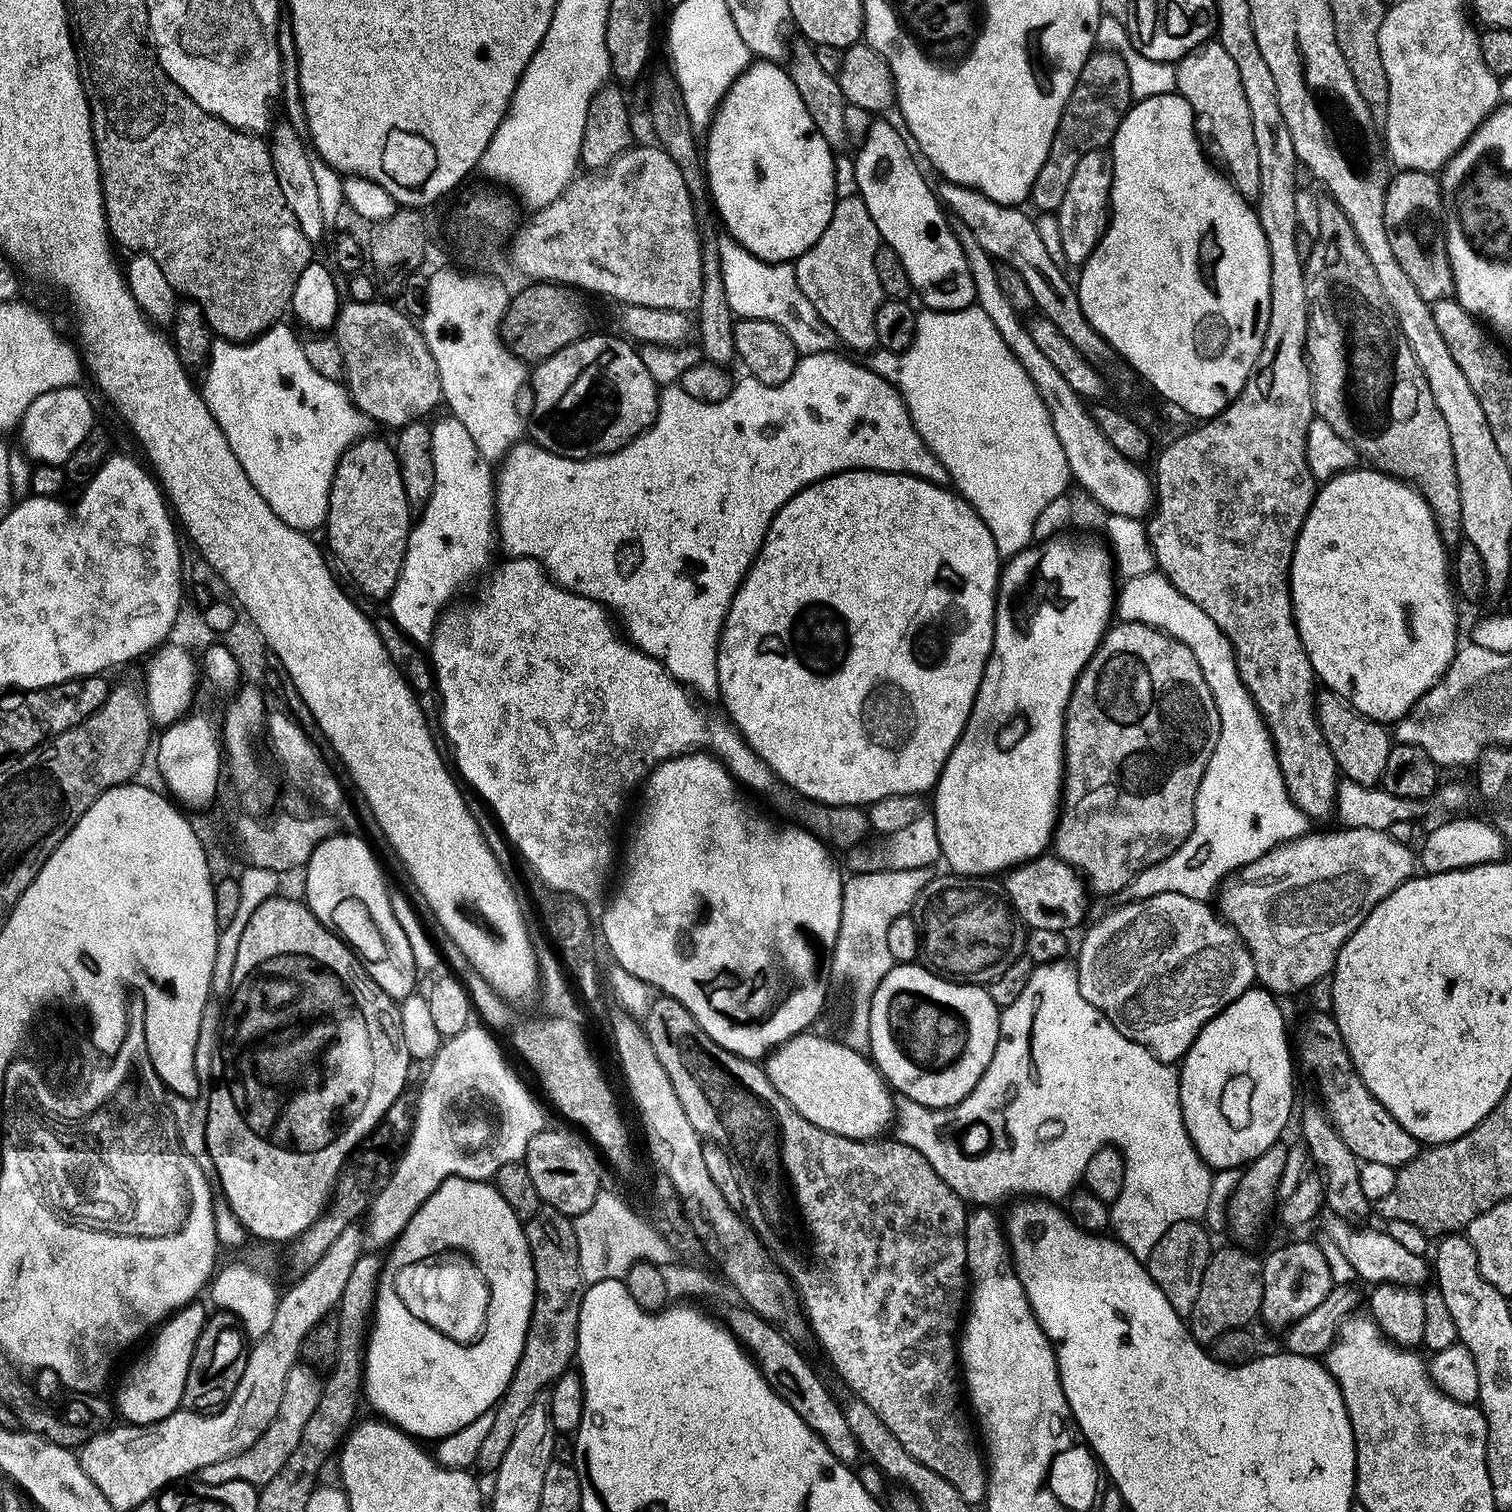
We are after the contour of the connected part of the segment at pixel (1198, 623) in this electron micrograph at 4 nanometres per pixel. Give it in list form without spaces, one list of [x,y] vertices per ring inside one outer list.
[[[1158,570],[1142,574],[1141,577],[1125,579],[1119,585],[1118,595],[1114,601],[1114,612],[1121,621],[1136,620],[1140,624],[1149,624],[1151,628],[1161,629],[1185,644],[1198,660],[1198,666],[1206,678],[1206,686],[1210,686],[1210,694],[1214,694],[1220,719],[1218,746],[1198,786],[1192,833],[1186,838],[1186,842],[1182,842],[1182,846],[1178,846],[1178,850],[1174,850],[1162,862],[1138,873],[1118,896],[1121,901],[1131,902],[1154,898],[1158,894],[1186,894],[1186,898],[1208,902],[1233,872],[1238,872],[1250,862],[1262,858],[1262,854],[1266,854],[1277,844],[1305,835],[1309,831],[1310,821],[1286,790],[1282,770],[1278,766],[1278,758],[1272,745],[1272,736],[1238,674],[1232,643],[1228,641],[1226,634],[1222,634],[1219,626],[1202,610],[1198,610],[1198,606],[1194,606],[1190,598],[1186,598],[1177,588],[1173,588],[1171,582]]]

